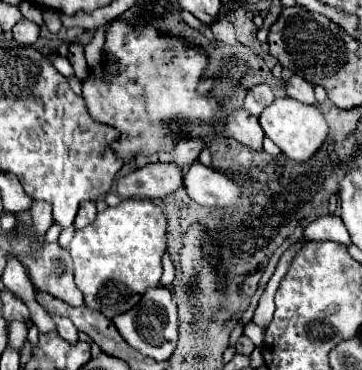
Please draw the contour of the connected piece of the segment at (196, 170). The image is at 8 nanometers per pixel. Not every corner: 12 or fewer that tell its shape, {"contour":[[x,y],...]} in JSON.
{"contour":[[201,163],[185,171],[183,187],[199,205],[233,207],[241,189]]}

